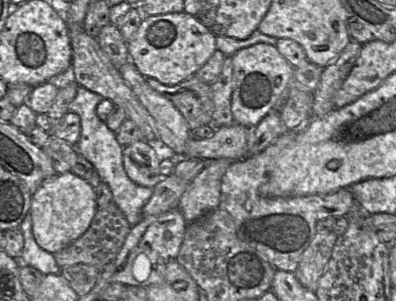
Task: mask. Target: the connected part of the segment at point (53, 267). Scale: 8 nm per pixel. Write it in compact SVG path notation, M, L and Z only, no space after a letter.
M30 210L19 227L24 236L24 246L19 258L20 264L36 268L43 275L58 275L61 267L58 266L54 254L42 249L34 238Z

